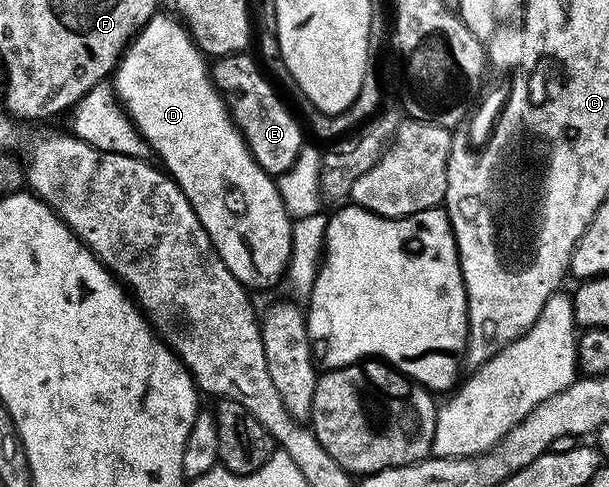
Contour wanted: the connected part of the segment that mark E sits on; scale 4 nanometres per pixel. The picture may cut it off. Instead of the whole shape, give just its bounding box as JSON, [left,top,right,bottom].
[213,52,305,175]

